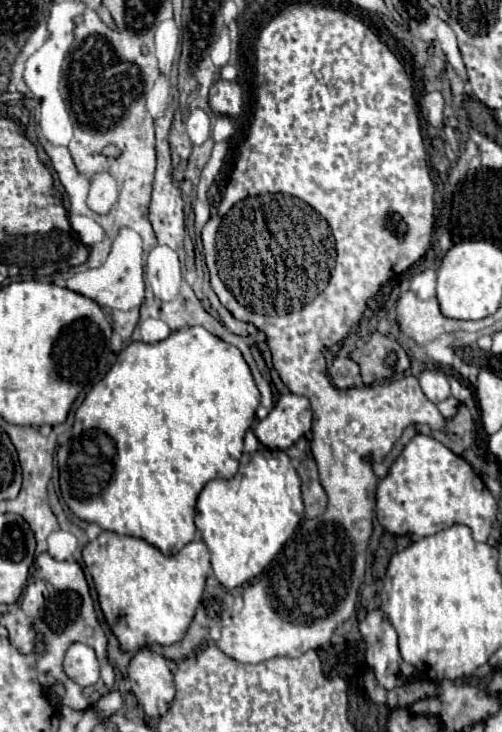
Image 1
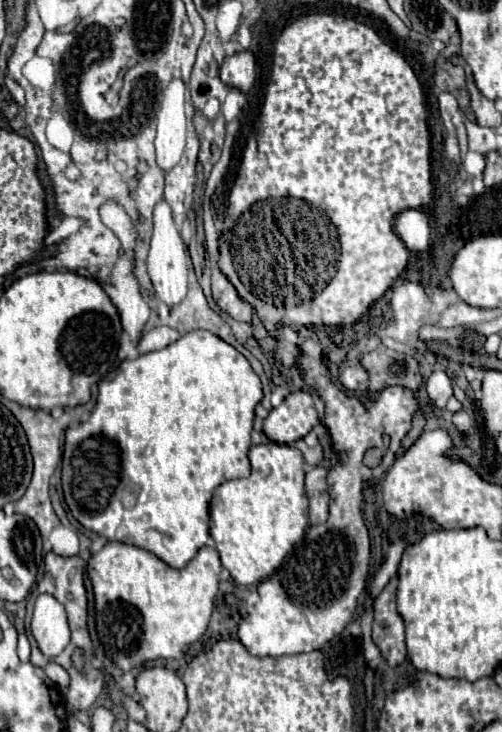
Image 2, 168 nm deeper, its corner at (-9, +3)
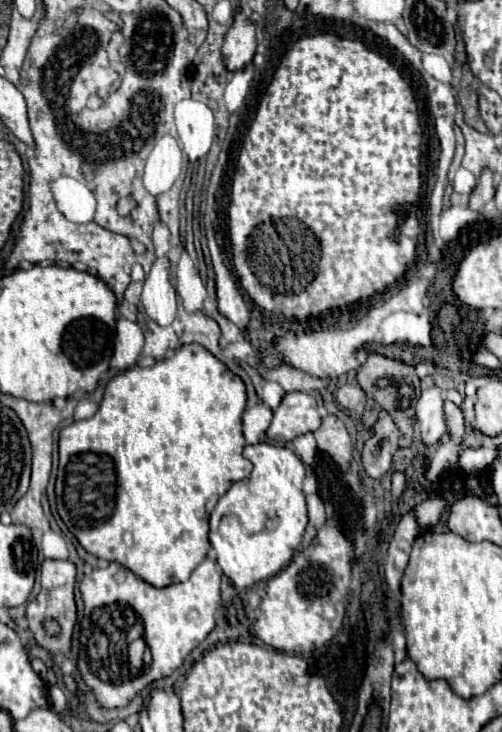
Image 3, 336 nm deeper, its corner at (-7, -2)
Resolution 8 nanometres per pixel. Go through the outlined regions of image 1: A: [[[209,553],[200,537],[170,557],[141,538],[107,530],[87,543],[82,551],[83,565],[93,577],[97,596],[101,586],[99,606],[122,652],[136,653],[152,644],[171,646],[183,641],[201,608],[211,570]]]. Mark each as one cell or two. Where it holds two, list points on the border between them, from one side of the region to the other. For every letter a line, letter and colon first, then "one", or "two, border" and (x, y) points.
A: one

